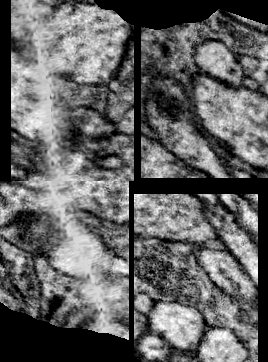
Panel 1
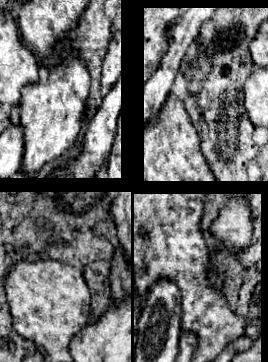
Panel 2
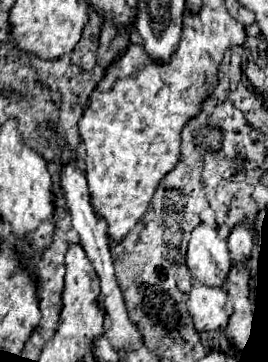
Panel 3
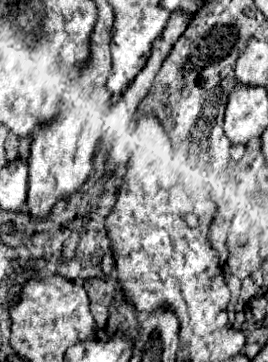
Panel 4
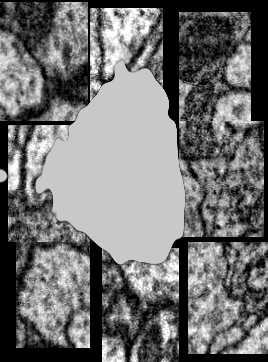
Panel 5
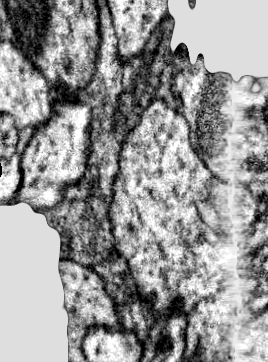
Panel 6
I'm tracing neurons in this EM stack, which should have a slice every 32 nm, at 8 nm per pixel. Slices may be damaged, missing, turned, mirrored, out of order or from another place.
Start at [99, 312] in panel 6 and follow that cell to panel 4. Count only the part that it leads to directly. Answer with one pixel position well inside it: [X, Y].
[52, 314]

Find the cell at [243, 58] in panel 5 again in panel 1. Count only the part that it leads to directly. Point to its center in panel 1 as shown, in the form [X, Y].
[220, 352]

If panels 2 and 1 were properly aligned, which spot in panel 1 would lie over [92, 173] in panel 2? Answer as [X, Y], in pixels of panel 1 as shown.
[162, 131]

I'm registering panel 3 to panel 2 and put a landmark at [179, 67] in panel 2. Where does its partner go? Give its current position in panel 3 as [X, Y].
[115, 271]

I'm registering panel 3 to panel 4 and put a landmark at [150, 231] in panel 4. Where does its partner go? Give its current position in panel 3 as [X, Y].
[125, 125]

